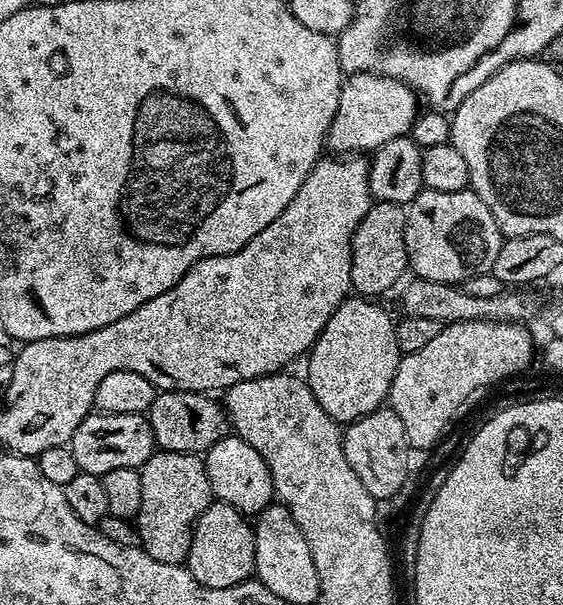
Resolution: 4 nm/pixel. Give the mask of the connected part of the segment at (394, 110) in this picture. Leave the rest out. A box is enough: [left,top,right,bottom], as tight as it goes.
[326,74,420,156]

